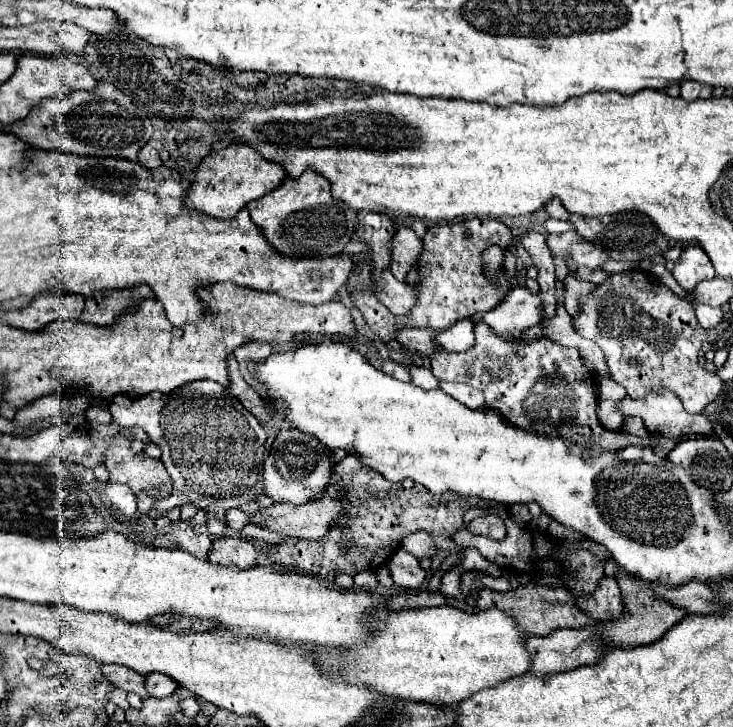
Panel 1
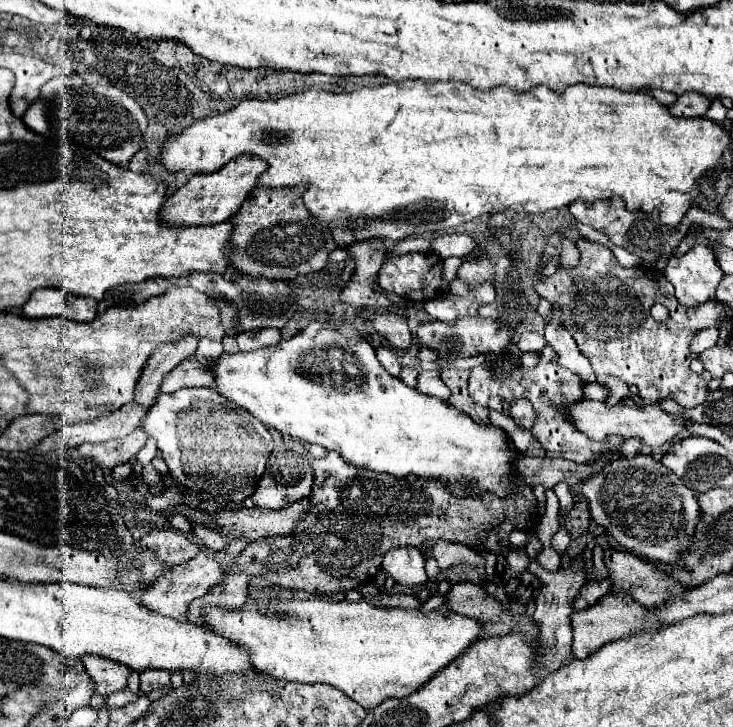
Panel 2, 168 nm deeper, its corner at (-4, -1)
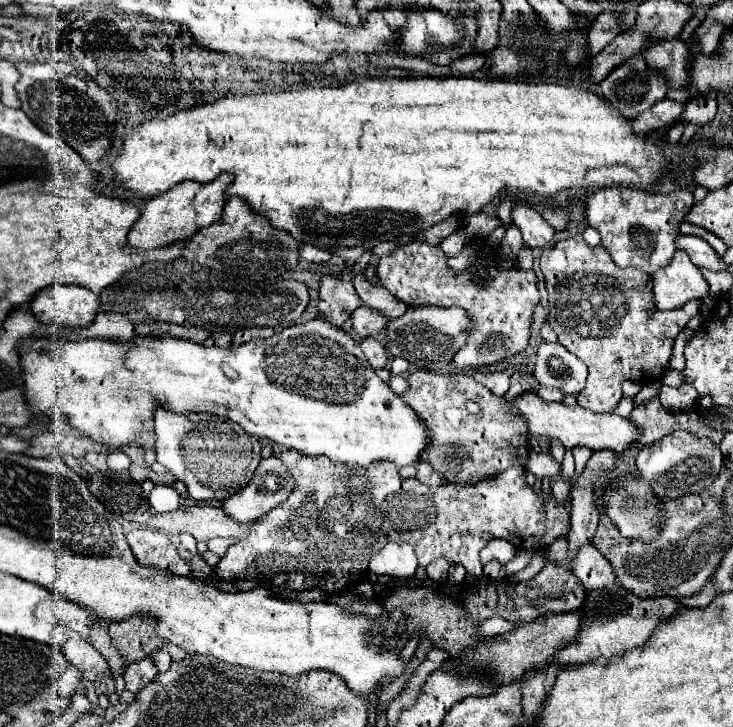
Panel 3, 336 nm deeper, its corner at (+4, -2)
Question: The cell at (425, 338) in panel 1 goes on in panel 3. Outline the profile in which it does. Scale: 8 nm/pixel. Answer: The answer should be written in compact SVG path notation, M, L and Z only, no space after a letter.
M359 306L357 310L353 310L351 322L353 322L353 330L355 330L361 338L379 334L379 332L385 330L387 324L389 324L389 320L387 320L385 316L381 316L379 312L375 312L373 308L367 308L367 306Z

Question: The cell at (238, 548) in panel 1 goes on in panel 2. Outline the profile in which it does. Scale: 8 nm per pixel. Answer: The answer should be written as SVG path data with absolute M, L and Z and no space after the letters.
M205 549L195 559L173 567L171 573L163 575L161 579L157 579L157 583L147 587L147 591L143 591L143 595L141 595L141 605L149 607L151 611L155 611L159 615L167 615L167 617L173 617L173 619L185 623L187 621L187 605L193 599L209 593L209 589L219 585L225 575L227 575L227 571L223 571L221 565L215 559L211 559L211 551Z

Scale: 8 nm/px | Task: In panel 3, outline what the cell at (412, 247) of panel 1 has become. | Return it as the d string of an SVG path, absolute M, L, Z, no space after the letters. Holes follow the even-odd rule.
M469 236L465 238L465 246L473 246L473 254L463 272L455 272L447 266L447 256L439 246L413 240L411 244L399 246L393 254L379 260L377 278L397 300L409 306L459 306L467 312L473 328L469 328L465 348L453 356L453 364L457 368L483 368L497 362L507 362L529 344L533 312L539 304L537 274L535 270L519 268L517 262L509 264L503 260L499 250L489 248L487 238ZM475 276L485 278L485 284L473 284Z

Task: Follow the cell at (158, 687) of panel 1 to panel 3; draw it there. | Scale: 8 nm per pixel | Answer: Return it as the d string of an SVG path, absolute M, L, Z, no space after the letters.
M143 658L139 662L133 662L129 664L129 668L125 670L125 682L127 682L127 690L129 692L139 692L141 688L145 688L155 676L157 676L157 666L153 662L153 658Z

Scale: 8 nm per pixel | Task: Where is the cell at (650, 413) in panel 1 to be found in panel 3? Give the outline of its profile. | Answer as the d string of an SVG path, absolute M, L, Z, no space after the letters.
M523 392L515 398L511 404L513 416L519 416L525 420L529 434L533 438L551 438L551 440L561 440L565 448L575 448L575 446L587 446L591 450L603 450L609 448L613 452L625 452L631 448L631 444L639 438L641 430L629 420L621 418L617 414L595 414L589 412L587 408L581 406L565 406L557 402L545 402L539 398L535 392Z

